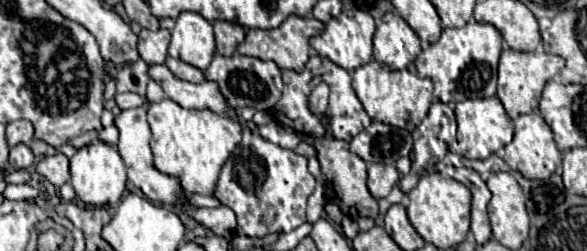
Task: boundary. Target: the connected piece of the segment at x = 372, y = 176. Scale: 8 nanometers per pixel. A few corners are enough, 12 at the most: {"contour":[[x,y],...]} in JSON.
{"contour":[[384,163],[367,165],[367,186],[374,198],[384,198],[400,174]]}

